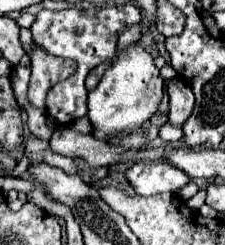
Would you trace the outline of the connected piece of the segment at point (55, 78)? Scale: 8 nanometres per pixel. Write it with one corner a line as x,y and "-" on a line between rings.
32,44
32,78
28,88
28,100
36,108
44,108
44,98
50,86
66,80
76,70
74,60
64,60
48,54
44,48

